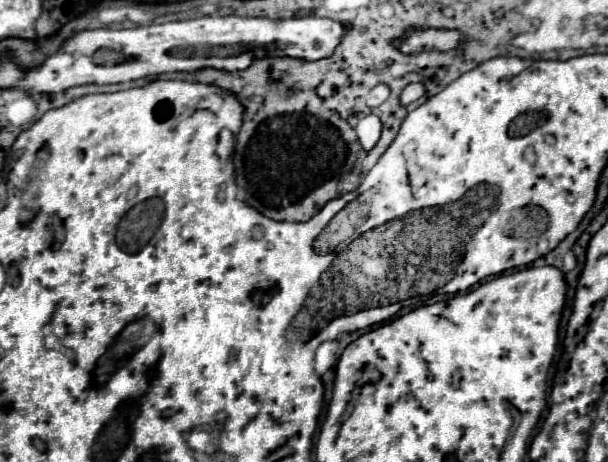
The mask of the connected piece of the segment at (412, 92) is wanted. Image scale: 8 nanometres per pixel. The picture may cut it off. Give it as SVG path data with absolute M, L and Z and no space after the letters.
M414 82L414 84L408 84L402 94L400 94L400 104L402 106L408 106L412 104L414 100L420 100L426 96L426 86L422 82Z

